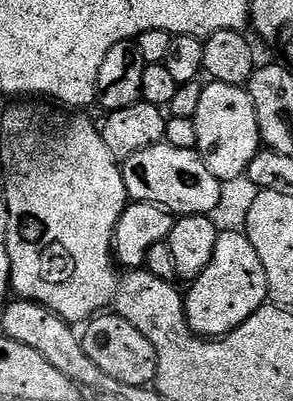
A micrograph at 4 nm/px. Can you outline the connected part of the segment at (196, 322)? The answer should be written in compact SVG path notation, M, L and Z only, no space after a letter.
M219 230L216 241L216 253L212 253L212 261L208 261L208 269L200 273L189 284L190 292L184 295L186 319L195 335L208 339L217 339L230 335L248 317L252 317L261 307L267 306L270 286L264 273L264 265L260 265L260 257L256 249L252 249L252 241L248 241L245 230Z

